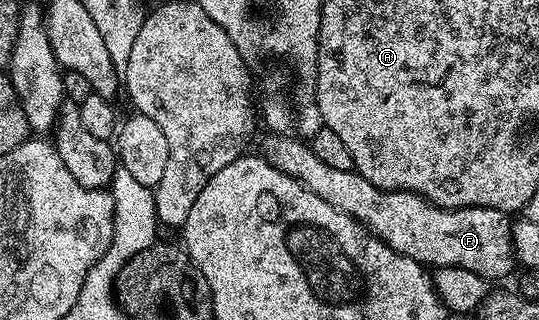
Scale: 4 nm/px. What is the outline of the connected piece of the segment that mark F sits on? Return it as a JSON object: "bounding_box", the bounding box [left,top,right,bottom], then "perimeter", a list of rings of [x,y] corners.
{"bounding_box":[265,134,517,282],"perimeter":[[[283,134],[278,138],[272,139],[275,141],[268,146],[267,152],[265,151],[265,159],[268,160],[277,170],[289,174],[294,180],[298,180],[299,183],[304,184],[309,191],[313,194],[317,194],[317,198],[325,198],[325,202],[329,202],[329,206],[337,206],[337,210],[341,210],[345,214],[352,216],[358,224],[362,224],[363,227],[368,228],[368,230],[370,230],[378,240],[384,240],[384,242],[393,250],[397,250],[401,254],[413,258],[419,264],[424,266],[432,266],[431,264],[435,264],[434,267],[436,269],[457,266],[461,270],[473,270],[477,275],[484,277],[491,282],[501,279],[502,276],[509,275],[511,267],[516,267],[517,261],[515,259],[515,247],[511,245],[511,230],[513,224],[509,219],[508,213],[498,212],[495,208],[438,208],[435,204],[431,204],[428,200],[424,200],[423,197],[413,194],[412,192],[394,192],[393,190],[378,188],[377,186],[373,186],[373,182],[369,182],[359,172],[354,170],[350,172],[346,172],[345,170],[333,170],[333,166],[325,166],[325,162],[321,162],[321,160],[313,154],[310,143],[304,142],[302,139],[296,138],[294,135],[292,136],[293,137],[291,137],[291,134]]]}

